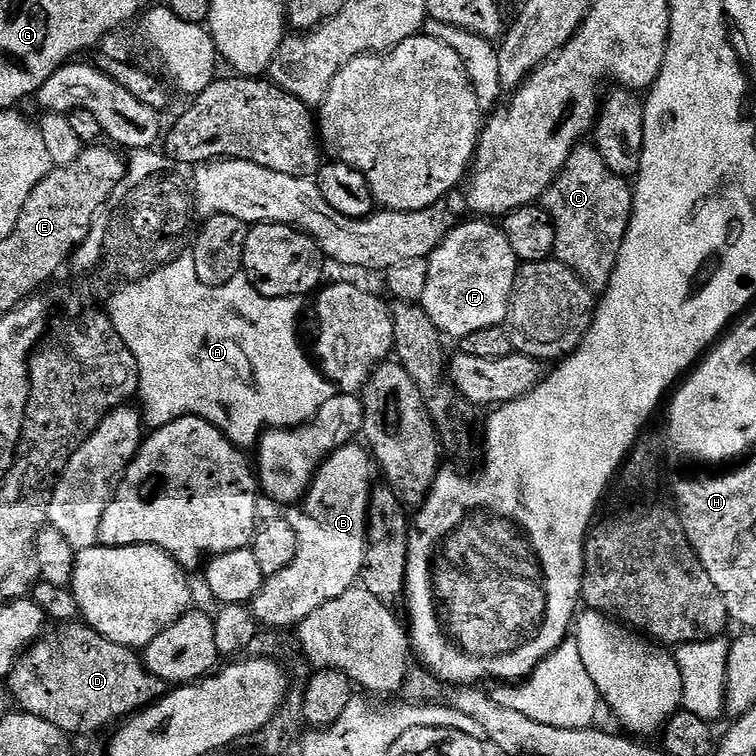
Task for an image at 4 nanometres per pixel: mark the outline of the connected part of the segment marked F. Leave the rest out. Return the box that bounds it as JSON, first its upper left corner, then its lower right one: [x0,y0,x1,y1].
[421,218,520,339]

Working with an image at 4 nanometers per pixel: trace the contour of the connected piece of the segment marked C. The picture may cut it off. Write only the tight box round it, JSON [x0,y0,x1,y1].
[542,146,634,293]

